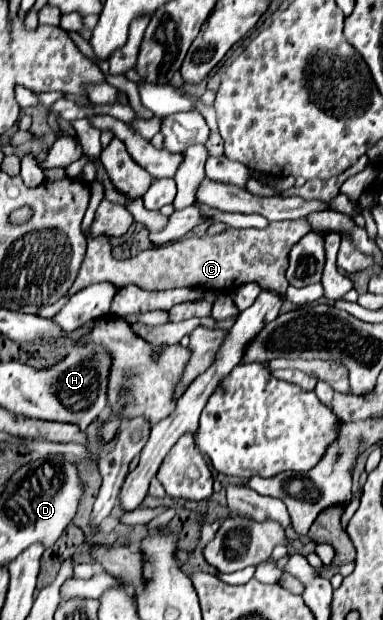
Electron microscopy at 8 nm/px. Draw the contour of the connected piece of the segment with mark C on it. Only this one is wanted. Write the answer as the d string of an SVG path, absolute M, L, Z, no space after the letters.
M288 220L288 222L272 222L264 230L256 228L228 228L216 236L204 238L186 238L168 246L150 248L140 252L130 260L116 260L110 254L108 238L88 238L86 258L80 266L78 278L68 290L68 296L78 290L96 284L96 282L112 282L114 286L136 284L144 290L172 290L172 288L200 288L212 292L232 292L234 288L256 282L262 290L276 292L286 298L286 268L288 268L288 252L290 248L312 228L308 220Z

